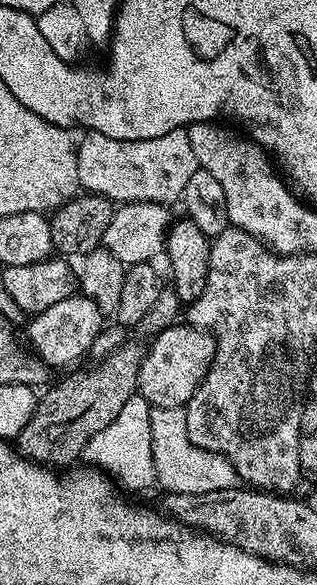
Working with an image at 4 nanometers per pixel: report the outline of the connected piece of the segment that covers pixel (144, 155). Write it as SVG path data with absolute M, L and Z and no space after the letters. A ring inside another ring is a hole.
M185 128L167 132L167 136L130 142L111 140L111 136L91 130L80 135L77 163L80 189L110 198L114 204L139 201L172 204L184 195L187 180L191 180L199 168Z

